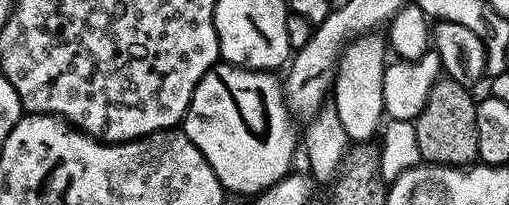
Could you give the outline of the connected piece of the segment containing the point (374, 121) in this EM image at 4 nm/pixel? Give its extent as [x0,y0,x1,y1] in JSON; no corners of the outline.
[332,31,388,142]

